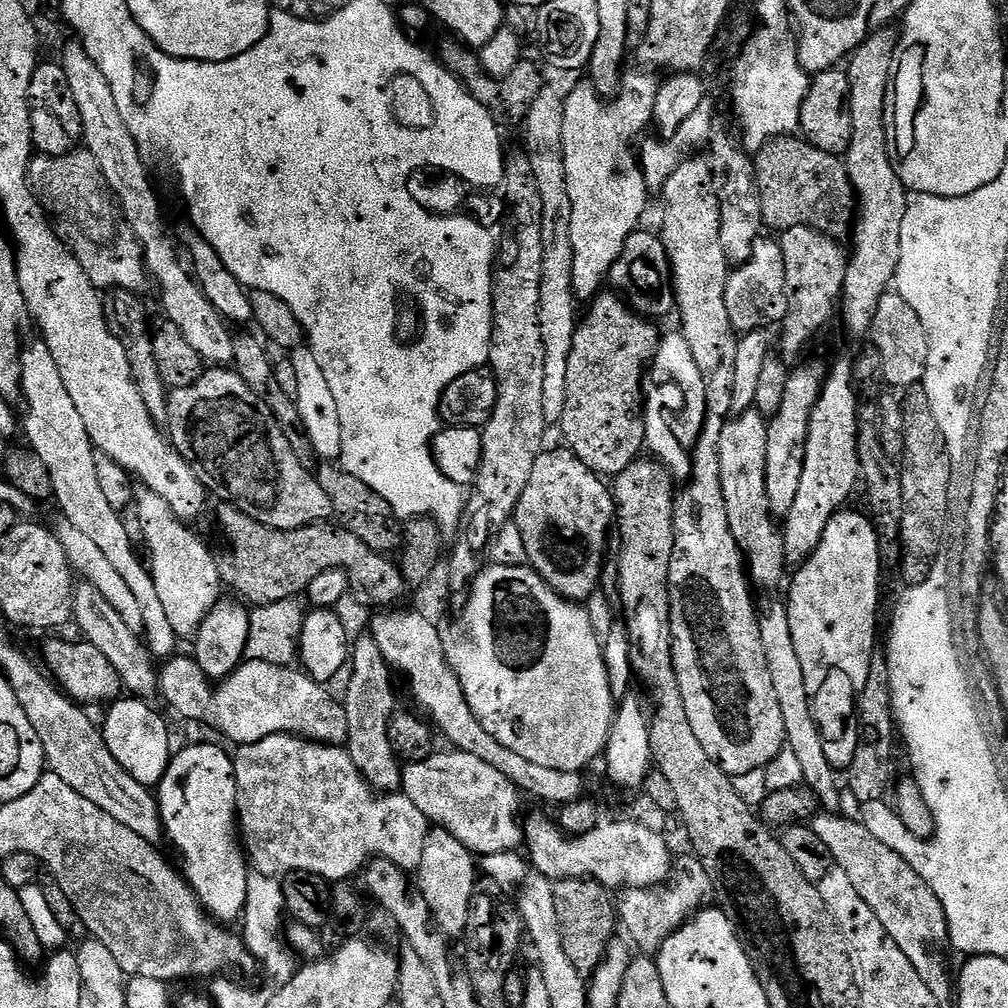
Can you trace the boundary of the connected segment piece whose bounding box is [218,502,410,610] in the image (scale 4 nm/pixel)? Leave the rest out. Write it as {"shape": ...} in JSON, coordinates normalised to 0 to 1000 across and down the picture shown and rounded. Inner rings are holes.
{"shape":[[[226,498],[221,501],[218,508],[218,524],[222,527],[222,532],[226,535],[226,540],[230,543],[230,552],[217,557],[218,573],[223,580],[226,579],[235,587],[235,592],[241,593],[247,600],[257,601],[268,598],[279,597],[280,594],[288,594],[290,591],[297,591],[305,588],[306,582],[315,569],[338,566],[345,572],[348,586],[353,587],[353,591],[361,599],[366,599],[369,605],[385,605],[400,593],[407,583],[401,578],[400,569],[392,559],[384,551],[367,546],[351,530],[344,528],[342,524],[330,522],[325,518],[309,520],[296,526],[281,528],[275,524],[264,522],[252,514],[248,514],[243,508],[235,504],[233,500]]]}

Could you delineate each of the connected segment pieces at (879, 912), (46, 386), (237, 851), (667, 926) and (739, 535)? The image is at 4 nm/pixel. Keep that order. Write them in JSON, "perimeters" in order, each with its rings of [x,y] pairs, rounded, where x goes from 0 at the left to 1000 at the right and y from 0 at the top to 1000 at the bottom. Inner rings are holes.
{"perimeters":[[[[825,806],[812,808],[805,813],[804,820],[823,843],[828,858],[839,864],[860,904],[868,907],[869,913],[879,923],[880,929],[902,950],[919,980],[930,986],[942,983],[945,985],[948,980],[945,969],[943,972],[941,964],[929,944],[936,936],[939,936],[941,925],[940,912],[938,903],[935,901],[935,895],[932,895],[930,888],[923,883],[921,876],[907,865],[893,847],[879,839],[877,835],[869,832],[853,813],[845,813],[833,809]]],[[[36,335],[29,345],[27,342],[20,350],[20,387],[22,401],[28,404],[28,410],[22,413],[22,429],[28,432],[27,439],[38,450],[38,454],[42,454],[46,466],[50,466],[50,478],[54,478],[54,500],[63,507],[63,515],[77,522],[105,550],[106,557],[121,569],[122,576],[129,581],[129,586],[141,605],[141,631],[148,647],[156,656],[166,656],[177,647],[175,626],[173,621],[169,621],[165,604],[157,594],[157,581],[153,581],[148,561],[139,557],[139,552],[131,541],[131,532],[123,521],[124,513],[115,508],[101,490],[95,461],[97,449],[91,443],[89,431],[85,431],[85,423],[81,420],[81,411],[77,411],[77,403],[73,403],[73,398],[69,396],[69,391],[62,380],[54,351],[50,351],[43,336]]],[[[190,738],[188,742],[183,742],[179,747],[172,749],[167,756],[167,764],[165,768],[159,773],[157,779],[157,795],[159,800],[160,815],[163,819],[163,828],[166,836],[171,836],[175,840],[175,845],[179,848],[178,860],[181,862],[181,868],[187,877],[192,883],[192,887],[198,893],[203,905],[215,915],[226,915],[222,913],[237,914],[242,907],[242,900],[244,899],[244,875],[246,874],[246,867],[248,864],[247,854],[244,852],[243,842],[240,840],[239,830],[236,828],[236,814],[234,804],[234,778],[233,778],[233,760],[231,758],[231,751],[222,747],[220,743],[214,738]]],[[[692,851],[672,852],[669,868],[665,875],[652,880],[624,881],[613,893],[613,913],[624,925],[626,936],[635,939],[641,946],[654,945],[655,939],[678,918],[682,917],[691,905],[699,900],[702,888],[707,888],[706,872],[700,867],[698,857]]],[[[749,407],[723,416],[714,436],[714,477],[720,494],[724,526],[737,548],[744,571],[766,583],[778,571],[778,533],[766,525],[767,509],[762,503],[760,480],[760,438],[763,418]]]]}

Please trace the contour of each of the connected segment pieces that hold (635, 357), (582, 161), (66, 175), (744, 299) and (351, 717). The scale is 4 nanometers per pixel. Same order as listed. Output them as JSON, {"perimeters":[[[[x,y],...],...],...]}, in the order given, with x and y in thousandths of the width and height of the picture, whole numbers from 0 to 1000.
{"perimeters":[[[[599,288],[594,291],[586,299],[585,305],[587,308],[580,312],[572,320],[571,328],[565,333],[567,342],[562,345],[563,357],[558,362],[558,370],[561,377],[561,405],[558,409],[554,425],[555,428],[560,428],[560,437],[563,443],[569,449],[572,454],[583,465],[591,469],[596,474],[610,474],[615,471],[617,466],[621,466],[621,462],[625,462],[629,457],[640,447],[639,432],[641,431],[641,423],[639,421],[639,402],[641,400],[641,384],[639,385],[639,368],[644,368],[645,362],[650,358],[651,351],[655,347],[655,338],[657,336],[657,329],[648,325],[648,318],[640,315],[631,309],[630,306],[624,304],[612,291],[606,288]]],[[[626,69],[618,72],[615,80],[615,90],[611,92],[609,98],[606,101],[601,101],[600,96],[596,95],[591,90],[591,86],[586,81],[579,81],[568,89],[564,94],[561,94],[561,120],[558,128],[558,147],[560,149],[560,161],[561,161],[561,177],[562,187],[564,189],[565,194],[565,237],[569,250],[569,262],[568,262],[568,288],[570,290],[570,296],[572,299],[580,300],[586,299],[588,295],[592,293],[600,285],[601,275],[603,269],[609,264],[609,260],[613,260],[613,252],[617,252],[617,244],[621,244],[621,238],[625,236],[625,232],[632,229],[636,225],[635,217],[639,214],[639,209],[643,206],[643,193],[645,193],[645,188],[641,180],[639,180],[639,169],[636,160],[627,152],[627,142],[631,138],[634,140],[636,136],[640,134],[639,126],[642,123],[646,124],[649,119],[649,105],[653,101],[653,91],[656,87],[656,80],[650,79],[648,72],[643,69],[634,69],[635,71],[626,71]]],[[[74,149],[63,155],[33,154],[32,163],[28,167],[28,181],[32,185],[33,192],[58,227],[59,233],[77,256],[81,268],[85,268],[85,276],[89,276],[95,287],[120,286],[126,290],[142,291],[142,286],[149,282],[147,267],[143,264],[143,246],[125,220],[123,211],[119,209],[119,203],[111,193],[111,186],[105,181],[101,165],[97,165],[91,151]]],[[[756,232],[749,238],[745,255],[729,265],[721,278],[720,308],[723,309],[725,322],[734,331],[764,327],[767,321],[775,322],[783,312],[779,256],[773,239],[761,234]]],[[[361,629],[361,632],[354,639],[352,636],[351,642],[347,647],[348,667],[349,672],[345,675],[345,688],[339,690],[339,697],[346,716],[346,730],[343,743],[347,747],[349,754],[351,754],[353,762],[355,762],[359,771],[364,774],[369,783],[379,788],[394,787],[399,780],[400,763],[396,751],[390,744],[390,738],[387,736],[387,728],[385,727],[389,711],[395,706],[395,701],[393,701],[393,683],[389,680],[391,667],[368,630]]]]}

